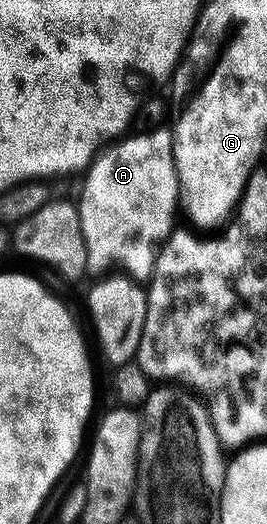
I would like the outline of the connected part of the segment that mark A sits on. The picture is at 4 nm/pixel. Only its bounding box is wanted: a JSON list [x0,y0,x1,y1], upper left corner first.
[76,128,180,279]

